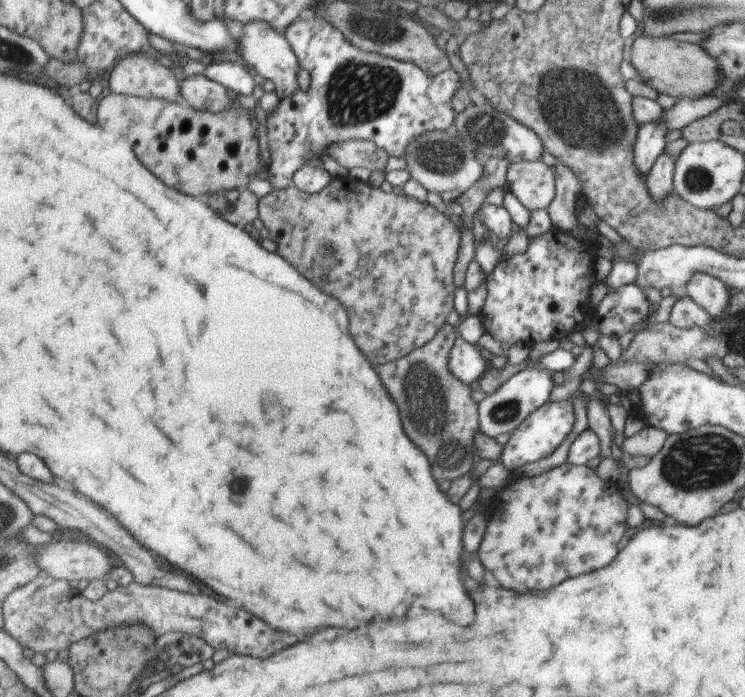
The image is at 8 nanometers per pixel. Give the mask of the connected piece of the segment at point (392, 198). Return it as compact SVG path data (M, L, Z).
M348 176L331 177L325 188L312 195L293 185L272 190L259 199L259 204L263 208L261 220L265 220L264 224L273 234L277 230L276 253L293 266L297 264L297 269L301 268L299 271L305 272L313 284L337 296L348 308L357 344L369 355L369 364L389 364L432 342L433 335L453 310L453 264L460 229L449 222L445 214L425 201L417 202L409 195L396 195L392 191L385 193Z

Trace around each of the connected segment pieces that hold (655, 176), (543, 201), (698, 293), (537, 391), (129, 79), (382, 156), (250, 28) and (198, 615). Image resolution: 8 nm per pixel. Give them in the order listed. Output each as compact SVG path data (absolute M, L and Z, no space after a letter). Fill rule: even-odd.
M661 153L644 178L647 191L652 195L655 204L665 202L665 198L673 192L673 168L673 156Z
M543 161L514 162L507 166L504 186L529 212L543 210L553 200L555 177Z
M703 272L693 274L682 293L689 296L697 306L701 306L711 318L721 316L729 304L729 292L725 285L718 278Z
M531 367L529 370L513 374L495 392L484 395L478 402L480 404L481 433L491 438L496 438L502 433L510 435L528 414L547 402L551 388L553 388L553 373L551 370Z
M141 53L125 56L120 62L115 64L115 68L109 74L109 89L113 93L133 95L149 98L161 98L169 102L184 102L181 98L181 85L177 73L171 68L159 64L152 53Z
M349 140L348 143L333 144L328 156L347 170L363 167L370 172L383 171L388 158L386 152L371 140Z
M255 20L253 23L243 25L239 36L238 52L242 55L247 68L253 69L264 79L275 83L275 92L279 99L287 98L297 90L297 70L300 65L296 53L292 51L291 45L288 40L285 40L282 32L277 32L277 28L273 28L269 22Z
M41 573L35 582L12 592L1 607L4 618L2 629L10 632L20 646L28 646L34 653L46 654L48 658L57 652L71 652L77 643L97 636L97 632L109 632L135 624L149 625L158 635L181 631L202 638L214 649L226 648L233 655L251 654L257 658L271 658L275 640L277 652L295 642L295 636L277 634L277 630L267 626L261 618L231 604L229 600L217 600L211 594L193 596L187 592L145 586L135 581L126 586L119 585L101 600L93 602L74 591L69 581Z

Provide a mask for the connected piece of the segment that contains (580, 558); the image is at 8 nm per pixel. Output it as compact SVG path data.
M565 461L557 467L532 477L524 477L493 492L487 508L487 524L481 544L479 562L489 570L499 586L515 592L547 590L553 584L577 574L607 566L625 532L627 504L619 496L614 482L603 482L593 469Z

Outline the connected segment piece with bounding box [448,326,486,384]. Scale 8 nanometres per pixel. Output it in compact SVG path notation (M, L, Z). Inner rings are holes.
M452 326L456 333L455 342L448 355L448 369L457 377L457 380L463 384L469 384L473 380L479 379L479 376L485 372L485 360L483 360L484 351L479 352L479 348L459 338L456 326Z

